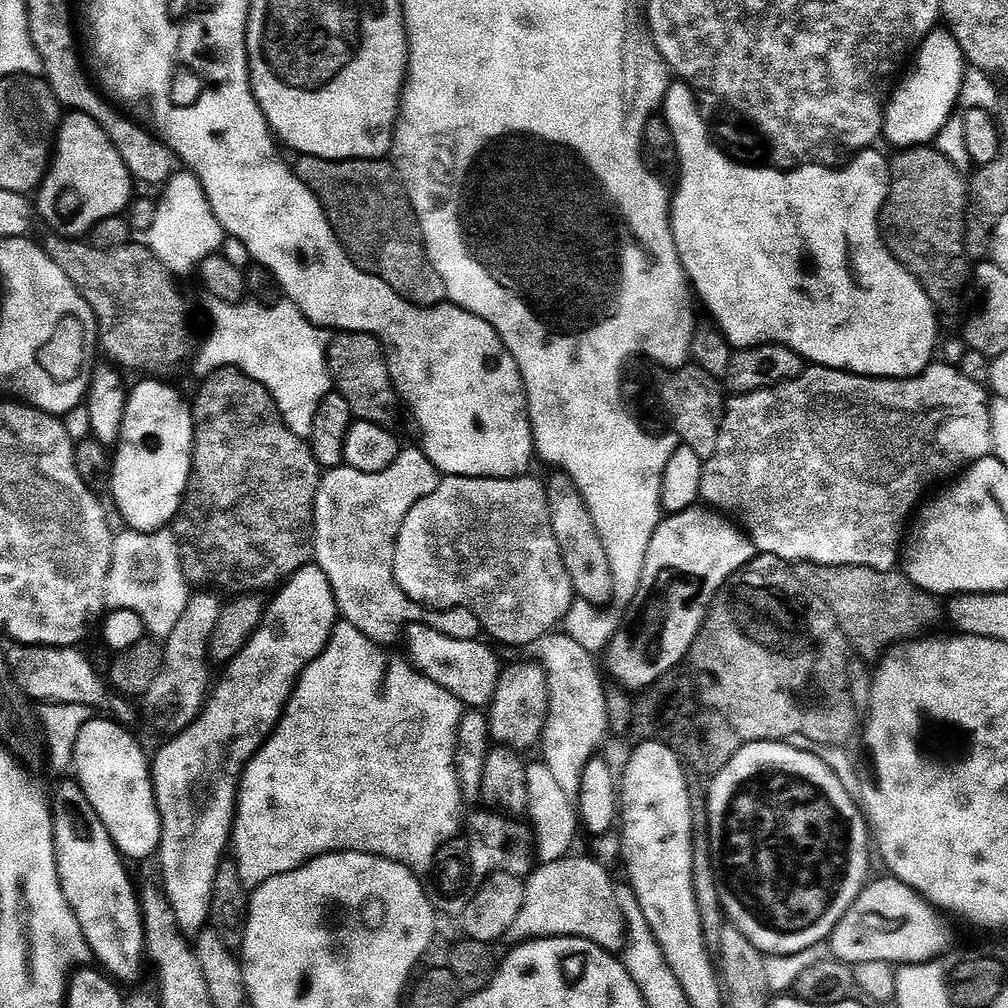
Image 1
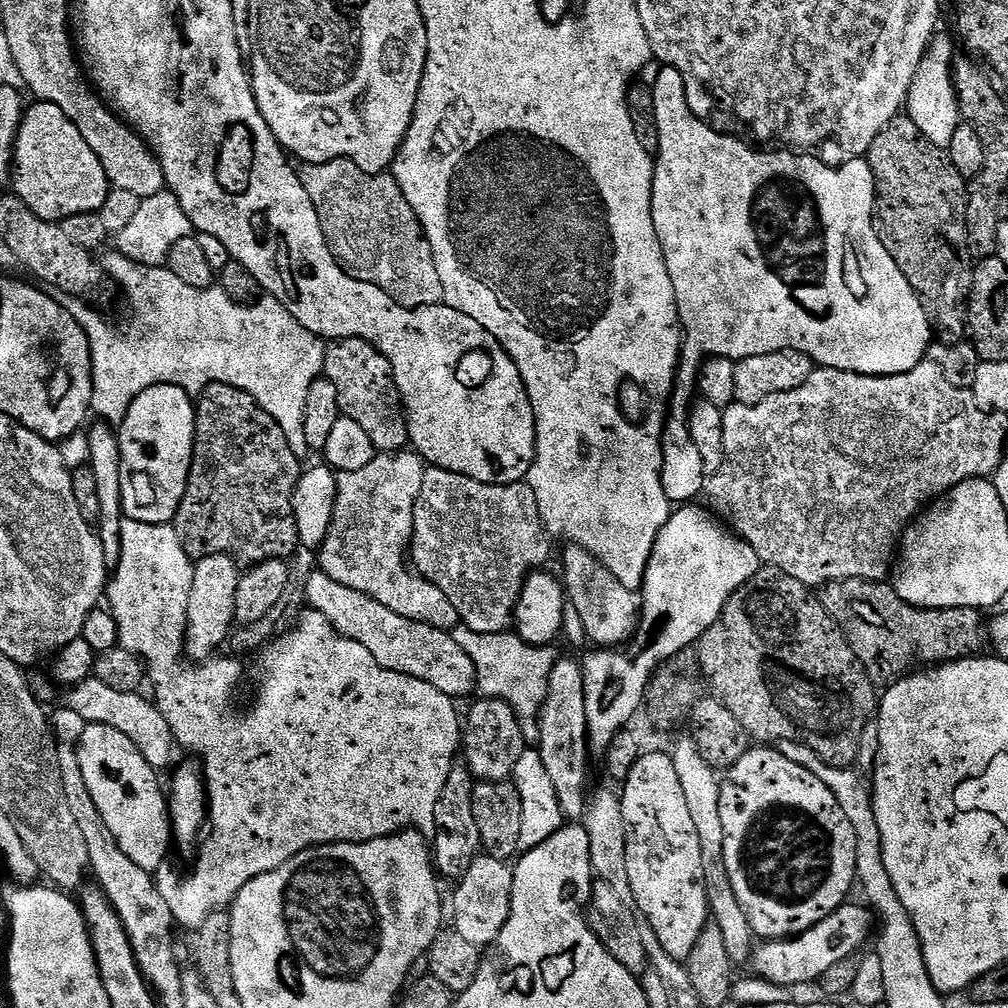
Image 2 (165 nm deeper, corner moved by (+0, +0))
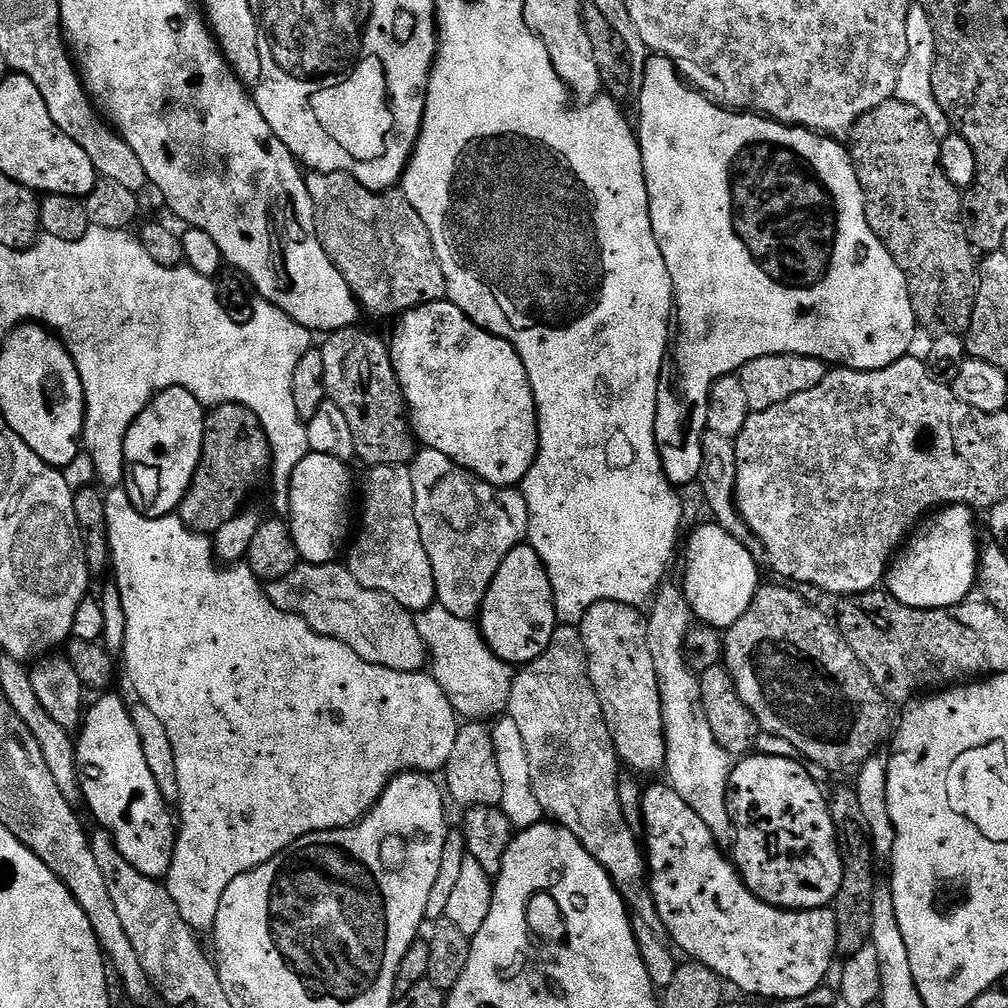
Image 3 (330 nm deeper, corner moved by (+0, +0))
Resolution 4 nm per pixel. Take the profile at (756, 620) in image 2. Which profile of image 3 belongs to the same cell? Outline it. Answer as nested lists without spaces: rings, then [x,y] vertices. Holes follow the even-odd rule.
[[[765,583],[758,589],[746,614],[723,633],[722,663],[734,678],[738,698],[746,702],[763,731],[786,738],[808,764],[822,766],[829,774],[856,774],[869,758],[881,751],[883,744],[885,747],[894,728],[893,709],[877,690],[866,666],[858,662],[858,654],[850,650],[839,627],[829,617],[828,621],[806,597],[799,596],[795,587],[775,583]]]

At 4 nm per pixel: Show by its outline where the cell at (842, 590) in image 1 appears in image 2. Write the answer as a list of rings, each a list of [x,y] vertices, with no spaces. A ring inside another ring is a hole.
[[[831,580],[819,589],[818,595],[820,605],[843,630],[854,654],[877,686],[887,686],[921,666],[966,660],[986,644],[986,620],[977,609],[915,608],[898,598],[888,582]]]

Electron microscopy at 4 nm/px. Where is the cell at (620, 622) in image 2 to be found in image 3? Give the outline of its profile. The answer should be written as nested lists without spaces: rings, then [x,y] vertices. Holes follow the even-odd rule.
[[[598,602],[586,610],[578,625],[588,655],[590,682],[598,694],[604,711],[610,738],[614,738],[616,757],[621,765],[633,774],[656,772],[666,765],[666,738],[662,722],[662,698],[658,690],[658,674],[654,670],[654,657],[650,655],[648,622],[640,608],[631,608],[622,602]]]

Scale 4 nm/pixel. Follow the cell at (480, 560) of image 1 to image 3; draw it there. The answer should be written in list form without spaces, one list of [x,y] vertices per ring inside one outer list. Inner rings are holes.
[[[421,447],[410,467],[414,478],[414,514],[418,518],[418,534],[422,534],[422,546],[426,546],[430,566],[434,566],[439,607],[450,610],[450,614],[463,620],[479,617],[480,608],[502,562],[506,562],[510,550],[528,539],[528,511],[523,491],[515,487],[494,486],[433,448]]]

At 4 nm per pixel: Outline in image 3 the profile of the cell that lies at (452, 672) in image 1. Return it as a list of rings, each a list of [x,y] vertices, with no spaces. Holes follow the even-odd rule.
[[[301,563],[286,578],[271,581],[266,591],[278,610],[302,618],[326,638],[340,640],[366,662],[399,672],[422,672],[429,663],[428,651],[418,634],[416,616],[394,602],[394,598],[362,586],[343,563]]]

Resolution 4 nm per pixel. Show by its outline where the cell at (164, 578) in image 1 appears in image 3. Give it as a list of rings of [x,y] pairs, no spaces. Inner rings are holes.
[[[123,486],[111,489],[105,495],[104,505],[106,506],[106,522],[108,523],[110,560],[114,565],[114,572],[116,568],[114,586],[120,591],[122,610],[126,610],[126,642],[124,643],[122,659],[124,659],[125,666],[128,667],[128,676],[132,679],[132,688],[140,695],[138,697],[139,703],[146,705],[150,710],[154,710],[154,715],[162,721],[162,726],[166,726],[166,735],[170,737],[170,746],[174,746],[174,766],[178,766],[178,794],[180,795],[178,807],[180,807],[180,816],[178,812],[176,849],[174,850],[172,865],[166,877],[166,887],[170,898],[174,898],[174,902],[178,906],[178,914],[182,914],[182,918],[192,927],[193,932],[197,934],[203,934],[203,932],[211,933],[216,927],[216,915],[218,914],[218,906],[222,902],[222,894],[226,894],[226,886],[230,886],[230,882],[234,882],[234,878],[238,878],[242,874],[246,874],[250,870],[270,862],[279,852],[283,852],[296,840],[300,840],[303,836],[308,836],[312,832],[329,832],[335,828],[349,828],[350,825],[357,824],[364,817],[364,813],[370,811],[380,801],[380,796],[384,792],[384,787],[388,785],[388,781],[393,780],[400,773],[443,773],[445,766],[448,765],[450,754],[454,751],[454,742],[458,738],[462,724],[457,717],[454,706],[450,706],[450,698],[446,698],[446,694],[442,694],[442,686],[438,686],[438,682],[427,671],[399,672],[398,670],[390,670],[386,666],[378,666],[377,664],[366,662],[362,658],[358,658],[358,654],[354,654],[354,650],[350,650],[350,646],[346,646],[340,640],[326,638],[314,631],[302,618],[298,618],[294,614],[286,614],[286,610],[278,610],[278,606],[274,606],[274,602],[270,602],[265,585],[257,580],[246,562],[222,566],[216,558],[213,541],[205,533],[191,532],[181,522],[179,515],[173,514],[151,520],[142,514],[138,514],[138,510],[134,510],[134,506],[130,502],[127,488]]]

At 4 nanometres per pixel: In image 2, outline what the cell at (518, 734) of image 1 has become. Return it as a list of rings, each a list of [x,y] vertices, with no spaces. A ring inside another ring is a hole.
[[[477,699],[477,704],[469,710],[462,724],[462,756],[477,781],[508,780],[518,766],[518,758],[526,751],[526,741],[522,734],[522,726],[514,714],[514,710],[504,700]]]

